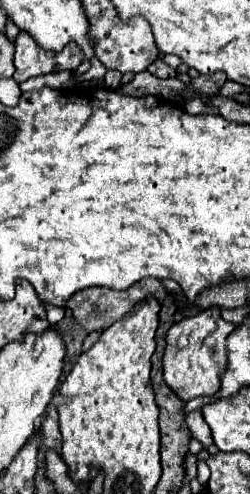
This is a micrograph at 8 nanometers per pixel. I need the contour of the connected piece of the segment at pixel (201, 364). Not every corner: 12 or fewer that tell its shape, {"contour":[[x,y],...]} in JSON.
{"contour":[[211,307],[167,333],[165,381],[215,395],[233,323]]}

